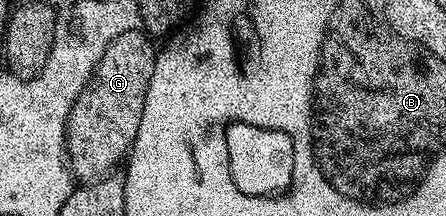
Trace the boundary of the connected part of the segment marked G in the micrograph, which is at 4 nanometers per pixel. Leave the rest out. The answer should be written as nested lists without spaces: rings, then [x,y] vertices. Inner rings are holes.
[[[142,30],[117,36],[104,50],[104,54],[98,57],[94,76],[72,106],[70,121],[66,123],[66,151],[68,163],[79,181],[89,182],[113,173],[117,169],[114,167],[127,159],[130,149],[134,146],[134,139],[140,130],[140,118],[144,114],[144,98],[148,94],[148,82],[152,78],[156,55],[156,47],[154,48],[149,38],[151,39]]]

